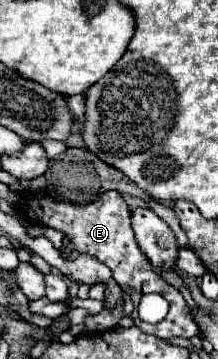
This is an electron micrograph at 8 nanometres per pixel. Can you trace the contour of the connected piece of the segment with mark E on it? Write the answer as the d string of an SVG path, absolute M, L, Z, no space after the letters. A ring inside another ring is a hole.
M115 190L105 192L95 202L89 202L89 204L83 204L83 206L79 206L79 204L59 204L47 194L23 194L21 210L31 222L37 220L43 226L57 228L57 230L65 232L67 238L77 246L77 250L81 254L91 254L91 256L99 258L103 264L107 264L113 272L113 280L121 288L125 288L125 292L131 296L131 300L135 304L133 320L143 332L153 334L157 338L175 338L175 336L193 338L193 336L199 336L199 326L195 324L195 320L189 312L189 306L187 306L185 298L181 298L181 292L177 288L173 288L171 284L167 284L155 272L155 268L151 266L147 256L141 252L141 248L135 240L135 232L131 228L129 206L125 204L125 200L119 192L115 192ZM149 292L157 292L169 302L169 314L159 324L147 324L137 314L137 306L139 306L141 296L149 294Z

